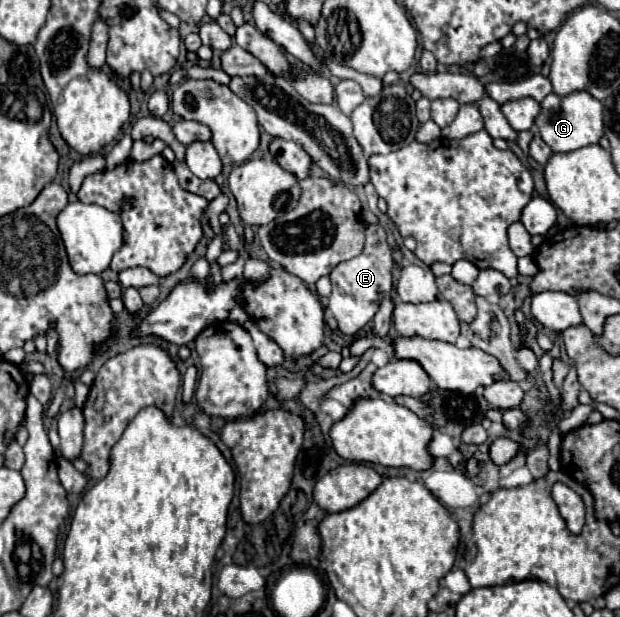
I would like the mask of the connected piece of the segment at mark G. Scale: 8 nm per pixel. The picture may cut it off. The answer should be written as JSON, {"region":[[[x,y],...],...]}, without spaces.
{"region":[[[586,90],[572,92],[568,96],[550,94],[540,102],[542,110],[536,116],[536,130],[540,132],[542,140],[552,148],[552,152],[574,152],[590,144],[598,144],[604,136],[604,120],[602,120],[602,104]]]}

